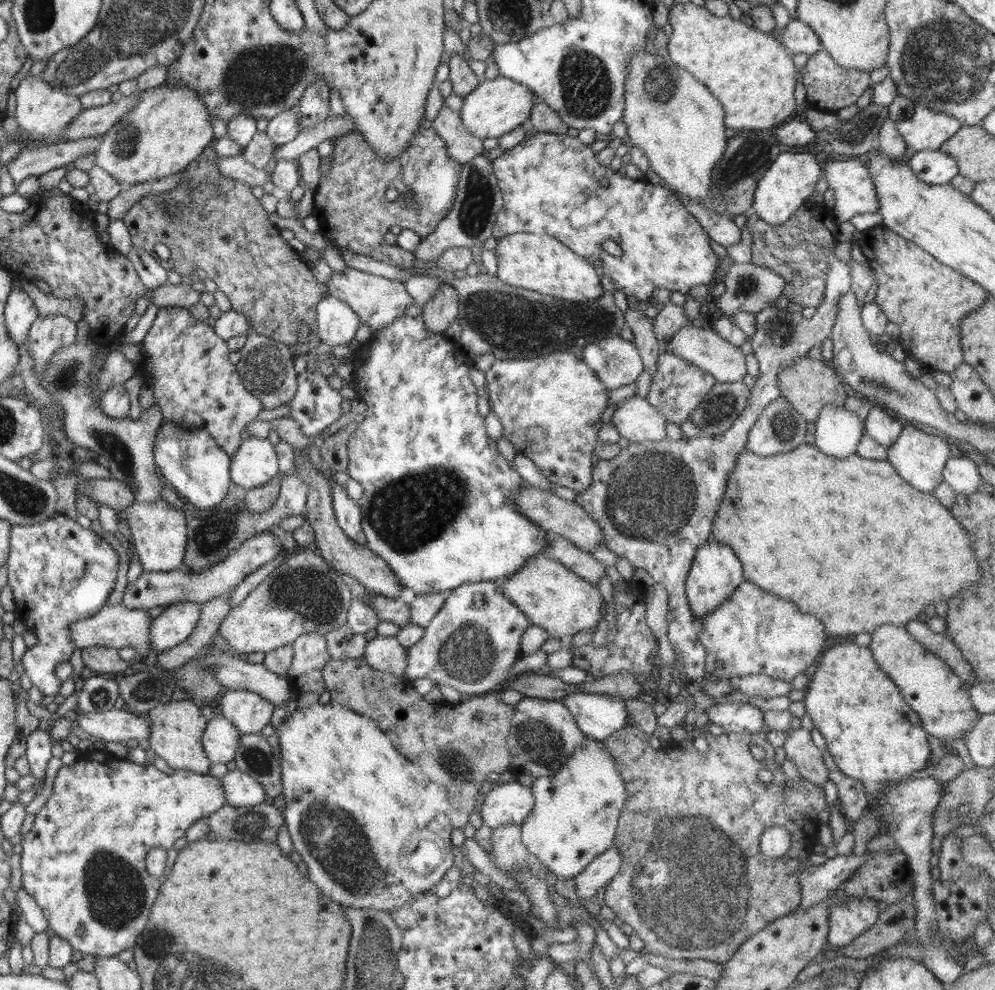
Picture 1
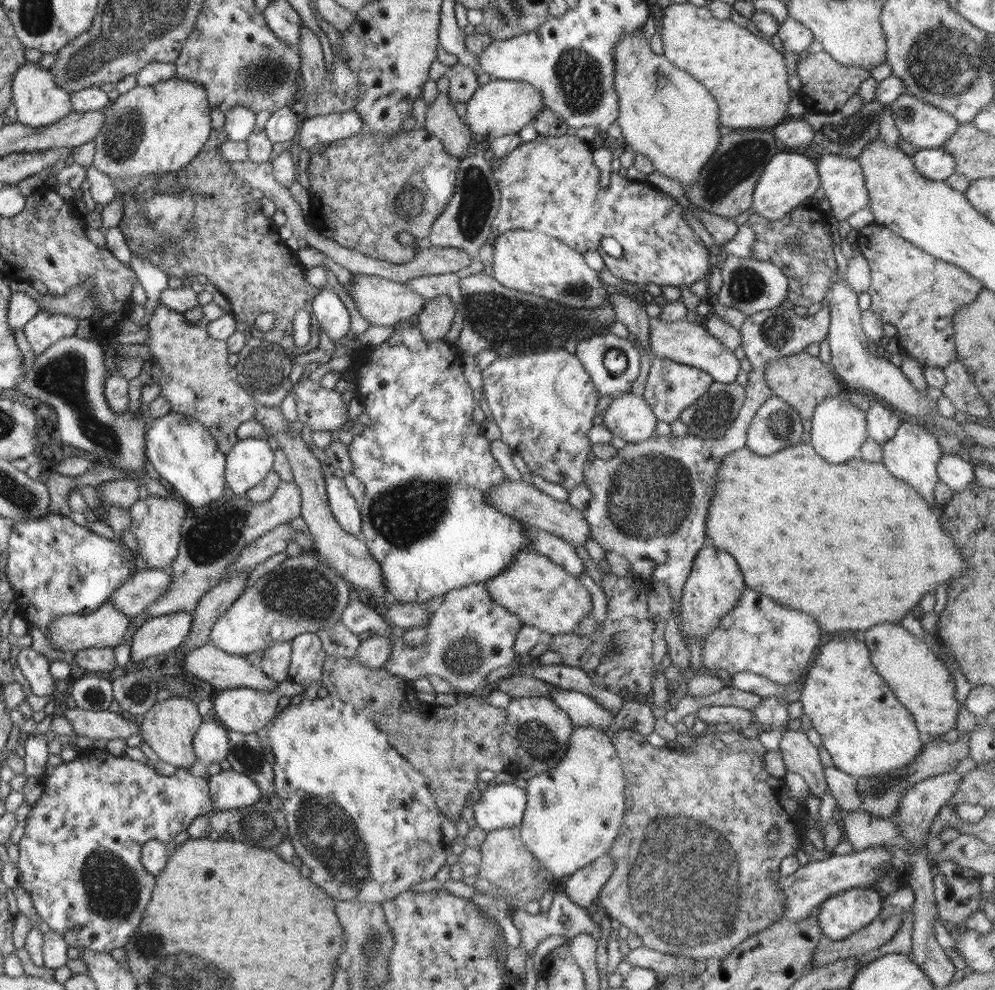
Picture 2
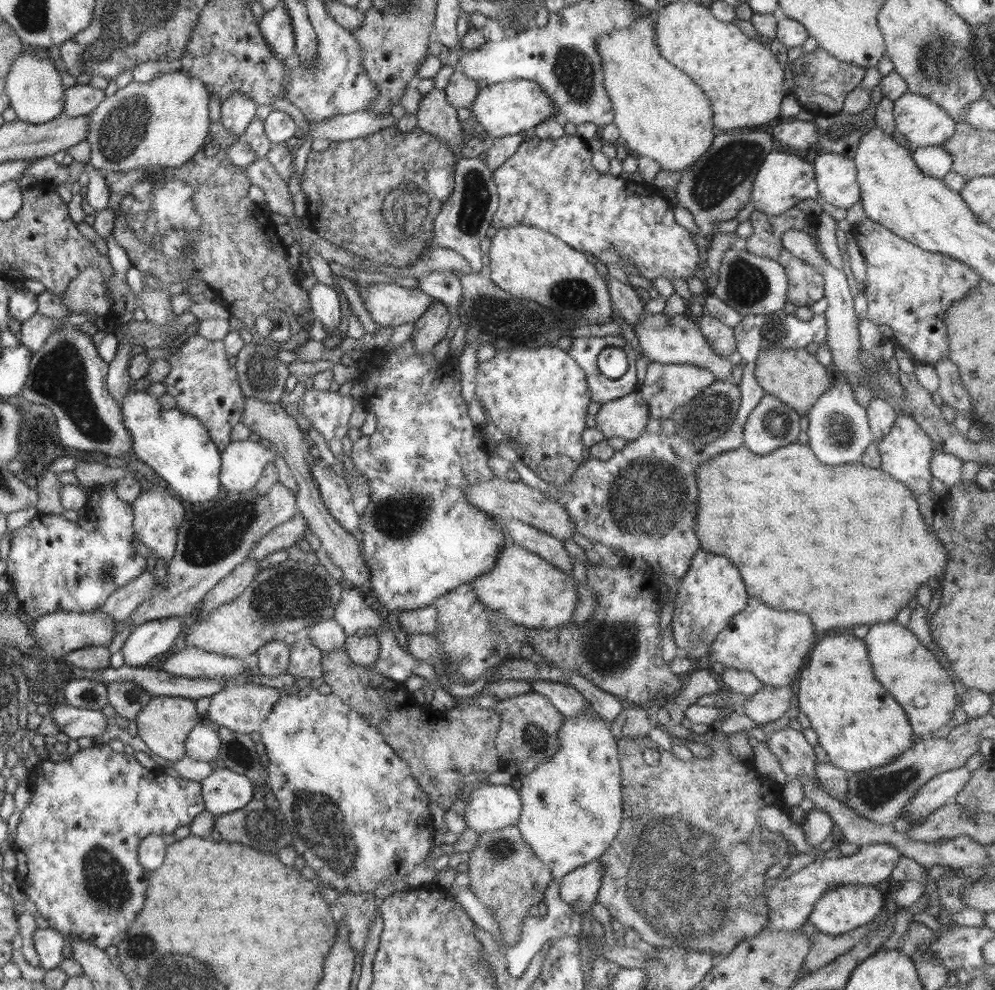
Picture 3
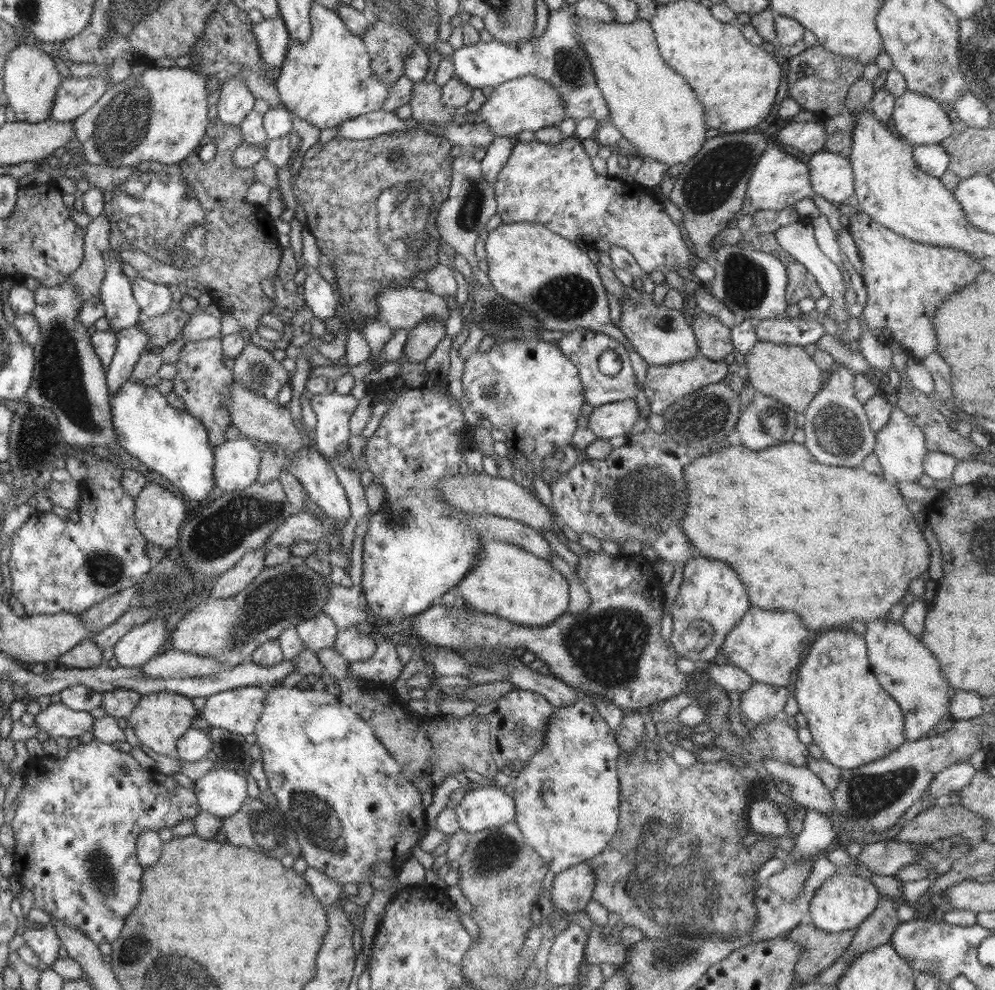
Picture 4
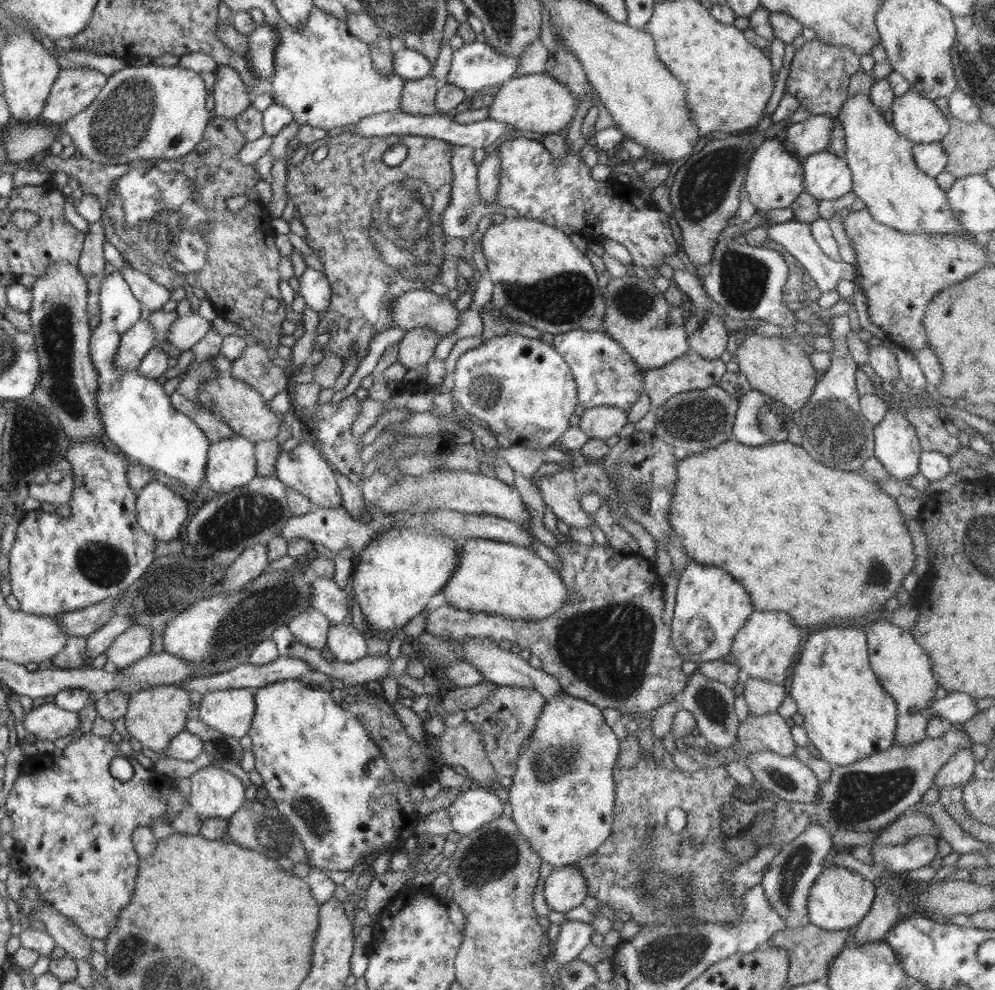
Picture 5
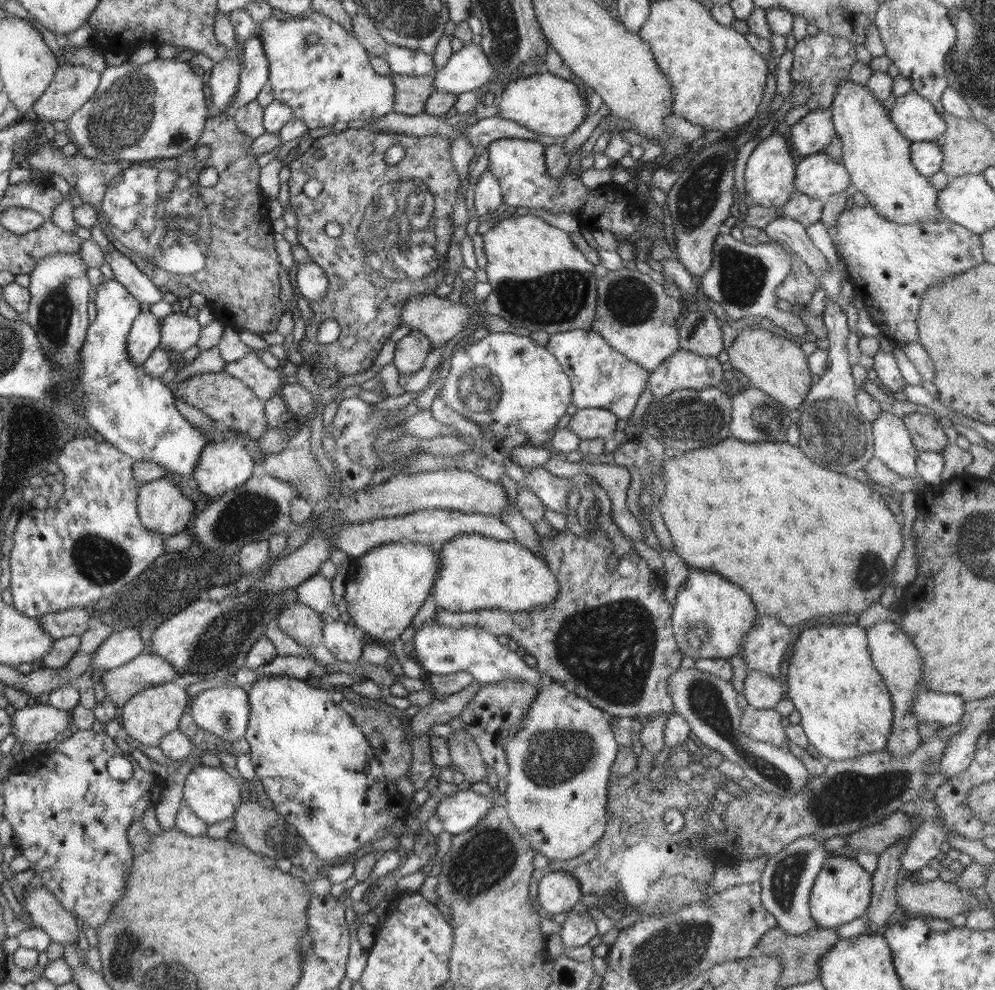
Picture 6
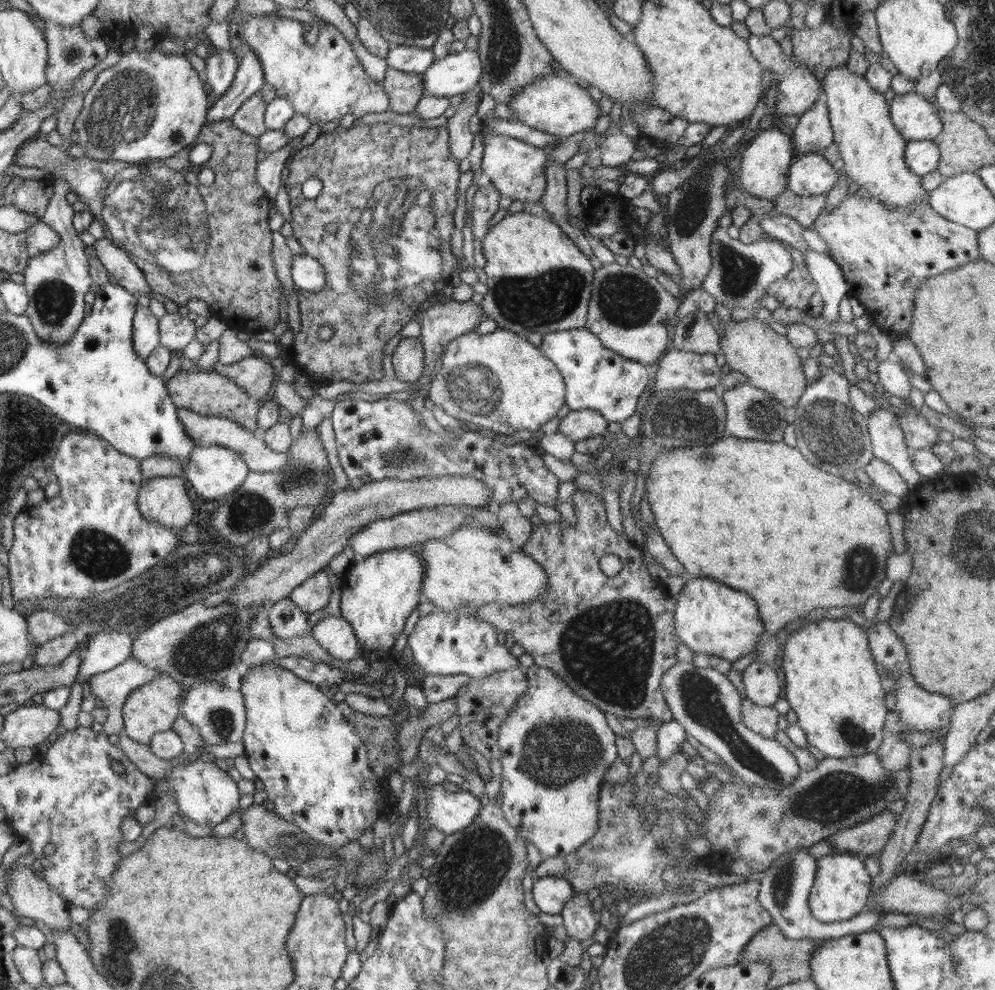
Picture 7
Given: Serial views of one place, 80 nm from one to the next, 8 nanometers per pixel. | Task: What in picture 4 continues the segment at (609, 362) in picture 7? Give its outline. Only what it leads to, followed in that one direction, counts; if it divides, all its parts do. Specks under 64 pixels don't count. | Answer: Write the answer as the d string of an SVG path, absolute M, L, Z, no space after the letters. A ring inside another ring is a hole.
M574 330L567 331L566 336L562 336L558 340L557 345L560 347L562 354L565 354L568 360L571 360L574 366L576 366L584 389L584 400L591 408L612 402L623 402L623 400L635 398L638 394L638 385L632 365L630 364L628 351L626 351L626 348L619 340L596 331L586 331L586 333L583 333L583 330ZM607 350L616 352L622 361L620 372L614 376L604 374L599 369L599 356Z

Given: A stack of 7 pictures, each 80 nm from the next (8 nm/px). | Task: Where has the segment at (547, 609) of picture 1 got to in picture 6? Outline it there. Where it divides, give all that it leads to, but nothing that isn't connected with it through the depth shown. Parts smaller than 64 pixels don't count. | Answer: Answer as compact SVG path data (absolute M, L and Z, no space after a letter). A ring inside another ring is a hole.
M480 534L456 536L440 549L440 570L431 594L441 608L450 612L500 609L529 611L551 605L559 586L544 563L518 542L496 540Z

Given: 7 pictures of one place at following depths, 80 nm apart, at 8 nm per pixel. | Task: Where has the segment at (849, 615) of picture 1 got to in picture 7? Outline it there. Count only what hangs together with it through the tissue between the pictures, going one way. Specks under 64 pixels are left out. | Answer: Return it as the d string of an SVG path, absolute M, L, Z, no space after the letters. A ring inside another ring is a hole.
M727 435L713 442L711 445L702 445L694 448L659 449L654 462L647 474L646 500L650 503L650 510L656 519L659 534L667 542L672 554L678 558L684 571L691 578L710 578L720 580L722 584L728 582L730 588L740 588L748 592L758 606L759 620L768 629L768 633L778 633L784 626L798 618L800 614L810 612L812 608L832 608L832 606L862 606L870 594L886 579L886 560L888 552L894 552L891 541L891 532L888 524L888 512L884 511L868 493L858 489L854 479L841 475L834 475L821 468L816 468L808 462L804 455L796 448L781 442L766 442L748 440Z

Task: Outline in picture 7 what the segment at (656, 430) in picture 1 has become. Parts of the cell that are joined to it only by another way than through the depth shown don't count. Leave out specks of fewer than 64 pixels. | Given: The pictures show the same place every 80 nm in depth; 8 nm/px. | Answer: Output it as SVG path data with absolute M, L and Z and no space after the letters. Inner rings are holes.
M590 409L571 410L561 419L557 432L564 433L574 442L598 435L608 437L609 423L599 412Z

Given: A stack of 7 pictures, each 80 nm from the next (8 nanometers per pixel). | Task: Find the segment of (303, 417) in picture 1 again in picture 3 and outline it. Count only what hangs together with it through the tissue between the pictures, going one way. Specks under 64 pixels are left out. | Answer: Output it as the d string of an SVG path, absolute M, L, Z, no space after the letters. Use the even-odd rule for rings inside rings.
M306 389L299 402L299 412L322 434L329 444L332 438L341 438L347 443L348 421L355 401L351 395L340 395L329 390Z

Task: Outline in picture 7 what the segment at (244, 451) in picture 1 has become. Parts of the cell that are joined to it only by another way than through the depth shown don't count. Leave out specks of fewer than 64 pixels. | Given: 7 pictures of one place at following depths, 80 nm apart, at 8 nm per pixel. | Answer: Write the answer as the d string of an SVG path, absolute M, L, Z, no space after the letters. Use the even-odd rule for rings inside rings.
M208 445L197 446L191 450L191 457L184 468L183 476L187 477L198 496L222 501L244 483L248 473L247 464L239 456L239 452L220 445Z

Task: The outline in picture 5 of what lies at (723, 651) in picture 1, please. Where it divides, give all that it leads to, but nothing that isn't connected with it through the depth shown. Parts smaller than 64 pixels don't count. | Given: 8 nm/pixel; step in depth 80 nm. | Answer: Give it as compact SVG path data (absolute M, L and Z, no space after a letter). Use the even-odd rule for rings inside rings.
M754 609L732 642L731 654L743 675L783 685L788 678L792 657L798 654L802 646L802 634L786 612L760 612Z

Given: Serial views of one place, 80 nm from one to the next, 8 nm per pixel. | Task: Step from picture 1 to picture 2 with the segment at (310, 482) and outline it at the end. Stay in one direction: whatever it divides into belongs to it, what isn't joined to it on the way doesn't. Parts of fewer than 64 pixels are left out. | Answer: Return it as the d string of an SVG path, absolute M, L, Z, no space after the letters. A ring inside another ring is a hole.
M260 405L256 407L253 419L260 422L265 427L266 439L269 436L276 439L277 446L288 459L293 481L298 485L300 495L302 495L302 506L300 517L306 522L312 538L314 538L316 555L329 567L334 568L348 582L354 590L372 590L374 594L388 596L392 603L393 594L387 590L383 583L382 565L368 553L364 541L350 536L335 522L332 515L328 495L326 495L326 483L324 483L324 473L320 469L321 462L314 456L312 451L306 446L301 437L293 437L290 432L291 422L282 415L279 407L269 407Z

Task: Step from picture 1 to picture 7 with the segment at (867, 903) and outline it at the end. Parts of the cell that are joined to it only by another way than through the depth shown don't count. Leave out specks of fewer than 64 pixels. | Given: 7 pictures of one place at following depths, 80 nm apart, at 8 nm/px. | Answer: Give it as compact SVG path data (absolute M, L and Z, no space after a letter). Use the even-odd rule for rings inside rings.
M842 853L824 855L817 860L815 881L808 897L811 913L828 924L851 919L864 910L872 886L873 878L868 875L862 856Z

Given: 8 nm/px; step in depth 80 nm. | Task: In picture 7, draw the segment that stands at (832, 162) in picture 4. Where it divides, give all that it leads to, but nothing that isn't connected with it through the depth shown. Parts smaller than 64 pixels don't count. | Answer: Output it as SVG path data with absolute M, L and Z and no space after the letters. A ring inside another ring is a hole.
M806 153L789 166L787 187L798 196L827 195L839 175L820 153Z

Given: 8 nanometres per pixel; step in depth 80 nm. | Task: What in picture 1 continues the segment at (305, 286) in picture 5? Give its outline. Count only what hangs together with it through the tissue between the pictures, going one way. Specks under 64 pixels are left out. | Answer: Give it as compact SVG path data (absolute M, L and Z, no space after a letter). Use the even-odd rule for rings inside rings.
M326 296L315 306L319 340L322 344L350 344L362 324L358 315L343 300Z

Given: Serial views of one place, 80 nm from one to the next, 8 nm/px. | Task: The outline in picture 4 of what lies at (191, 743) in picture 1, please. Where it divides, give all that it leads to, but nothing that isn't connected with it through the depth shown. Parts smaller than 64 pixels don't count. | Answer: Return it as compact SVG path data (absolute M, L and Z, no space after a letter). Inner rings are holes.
M160 691L151 692L140 697L137 705L132 709L131 715L127 719L127 726L134 729L134 732L142 744L154 750L158 754L176 756L177 740L184 736L184 733L195 726L196 721L200 718L200 712L192 704L190 697L176 694L175 692Z

